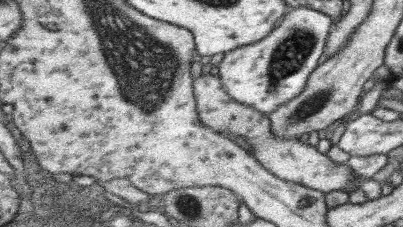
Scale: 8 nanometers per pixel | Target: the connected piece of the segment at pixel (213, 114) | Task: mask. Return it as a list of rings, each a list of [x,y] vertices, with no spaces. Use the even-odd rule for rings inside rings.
[[[200,75],[195,79],[195,97],[199,108],[200,119],[204,124],[212,127],[215,132],[226,131],[234,135],[244,135],[246,141],[252,147],[252,155],[256,157],[272,174],[279,176],[288,182],[297,182],[322,192],[334,192],[334,190],[348,190],[356,175],[352,167],[346,162],[336,163],[330,160],[326,153],[320,152],[318,148],[300,142],[298,139],[284,139],[276,137],[272,133],[272,120],[268,118],[268,113],[260,112],[254,106],[240,104],[238,100],[224,88],[220,76]]]

